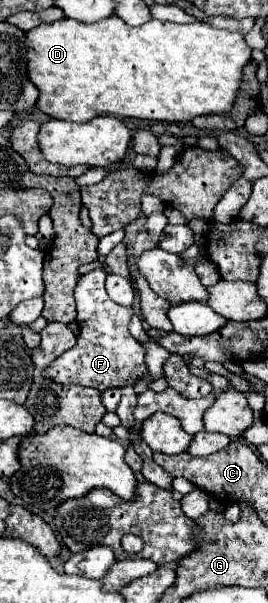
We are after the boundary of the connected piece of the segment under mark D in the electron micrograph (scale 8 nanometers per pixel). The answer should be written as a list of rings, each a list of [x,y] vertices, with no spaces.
[[[109,16],[109,18],[93,22],[93,24],[85,24],[85,22],[63,18],[63,20],[57,20],[57,22],[49,22],[49,24],[41,24],[41,26],[33,28],[29,34],[25,34],[25,46],[27,46],[27,54],[25,54],[27,76],[29,76],[29,80],[33,84],[37,84],[37,90],[39,90],[37,108],[41,112],[45,112],[47,116],[51,116],[51,118],[69,120],[69,122],[87,122],[93,116],[113,114],[113,116],[121,116],[121,118],[131,116],[131,118],[141,118],[141,120],[186,123],[191,122],[195,116],[229,112],[229,108],[233,106],[233,100],[237,96],[239,84],[241,84],[241,70],[251,60],[251,48],[245,44],[245,38],[241,34],[237,34],[237,32],[219,30],[219,28],[213,28],[211,24],[205,24],[205,22],[175,24],[175,22],[161,22],[161,20],[155,20],[155,18],[145,22],[145,24],[141,24],[141,26],[129,26],[119,16]]]

